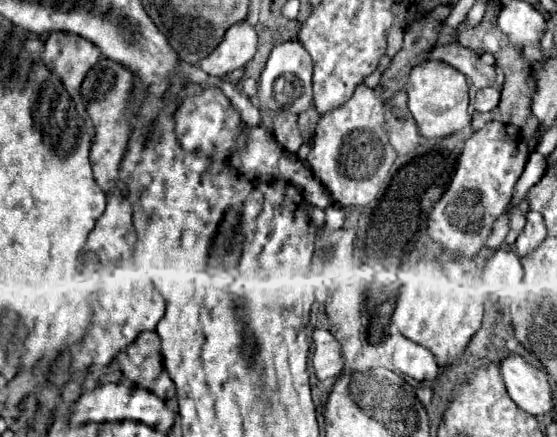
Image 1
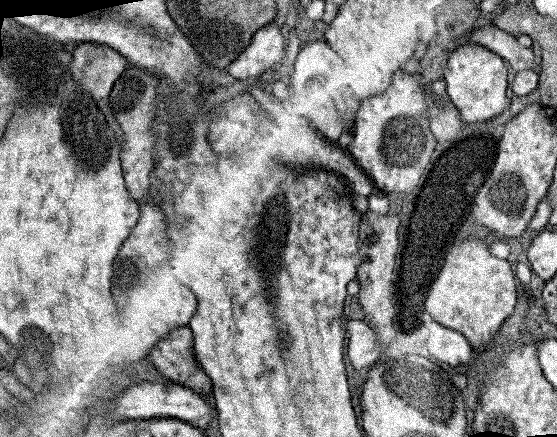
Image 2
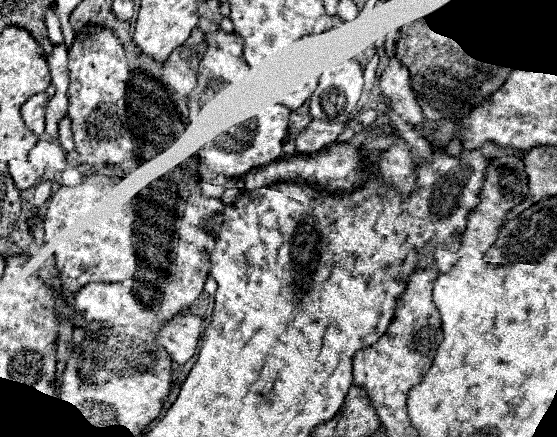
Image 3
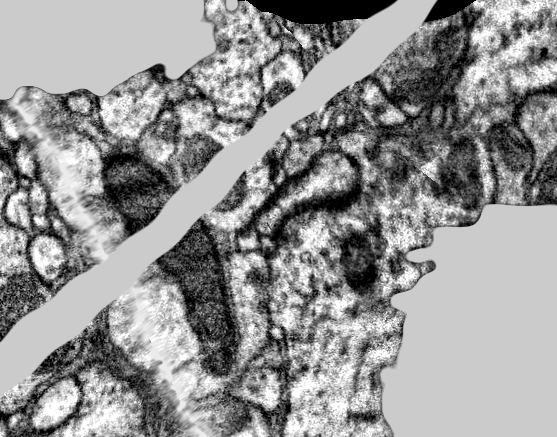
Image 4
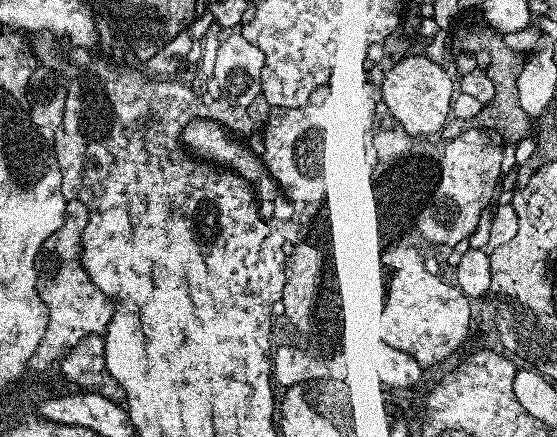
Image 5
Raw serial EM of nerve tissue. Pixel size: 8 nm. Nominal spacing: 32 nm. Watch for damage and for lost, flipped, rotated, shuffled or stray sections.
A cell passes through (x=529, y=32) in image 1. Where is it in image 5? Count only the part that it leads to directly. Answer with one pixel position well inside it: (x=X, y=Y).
(x=507, y=12)

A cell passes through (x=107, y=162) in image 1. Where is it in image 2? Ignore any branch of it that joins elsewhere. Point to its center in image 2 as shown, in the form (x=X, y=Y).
(x=135, y=99)

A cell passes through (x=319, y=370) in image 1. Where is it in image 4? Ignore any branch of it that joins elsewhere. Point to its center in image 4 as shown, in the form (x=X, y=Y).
(x=260, y=387)

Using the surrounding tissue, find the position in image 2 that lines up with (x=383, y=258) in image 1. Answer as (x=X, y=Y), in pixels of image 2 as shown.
(x=428, y=241)

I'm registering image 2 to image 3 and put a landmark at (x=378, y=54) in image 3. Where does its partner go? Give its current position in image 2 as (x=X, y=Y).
(x=291, y=26)

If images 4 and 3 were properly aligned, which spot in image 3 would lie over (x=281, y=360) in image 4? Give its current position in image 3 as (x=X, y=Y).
(x=205, y=313)

